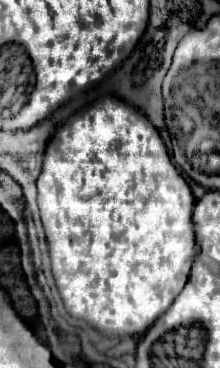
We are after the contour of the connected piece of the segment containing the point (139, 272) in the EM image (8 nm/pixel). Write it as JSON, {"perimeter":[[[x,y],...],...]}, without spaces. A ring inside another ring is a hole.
{"perimeter":[[[106,97],[106,99],[98,101],[96,105],[74,113],[66,123],[62,123],[54,131],[54,135],[46,147],[42,173],[38,177],[38,207],[40,207],[40,217],[42,217],[42,225],[44,225],[46,239],[48,239],[52,273],[54,273],[56,287],[60,291],[66,311],[72,317],[92,323],[92,327],[96,327],[104,335],[142,335],[142,333],[146,333],[146,329],[172,305],[172,301],[184,289],[190,269],[192,269],[192,263],[196,261],[196,257],[200,253],[200,247],[196,243],[196,233],[194,233],[194,221],[192,221],[195,203],[191,188],[182,179],[182,175],[178,173],[178,169],[172,165],[172,161],[168,157],[168,151],[166,151],[166,145],[164,145],[160,133],[156,131],[156,127],[148,121],[148,117],[142,111],[134,109],[132,105],[124,103],[118,97]],[[90,237],[98,237],[98,253],[78,253],[78,249],[82,249],[82,245],[90,245]]]}

